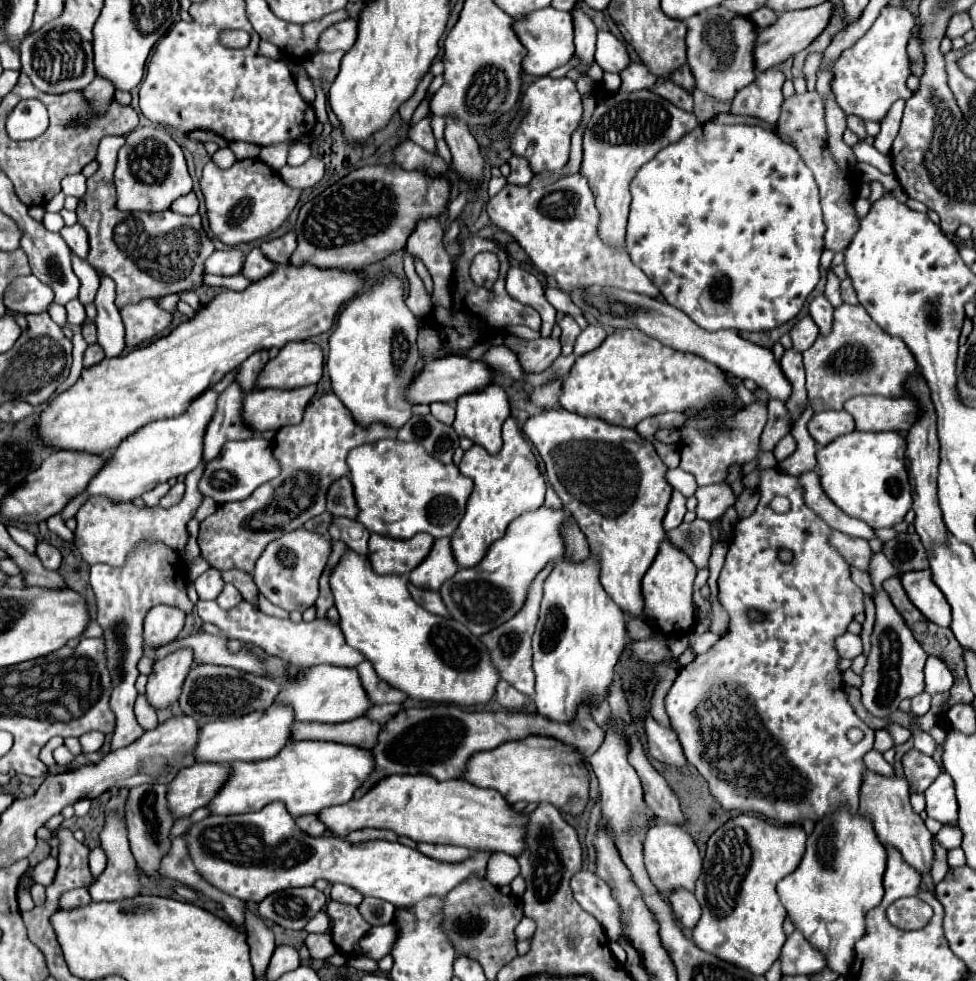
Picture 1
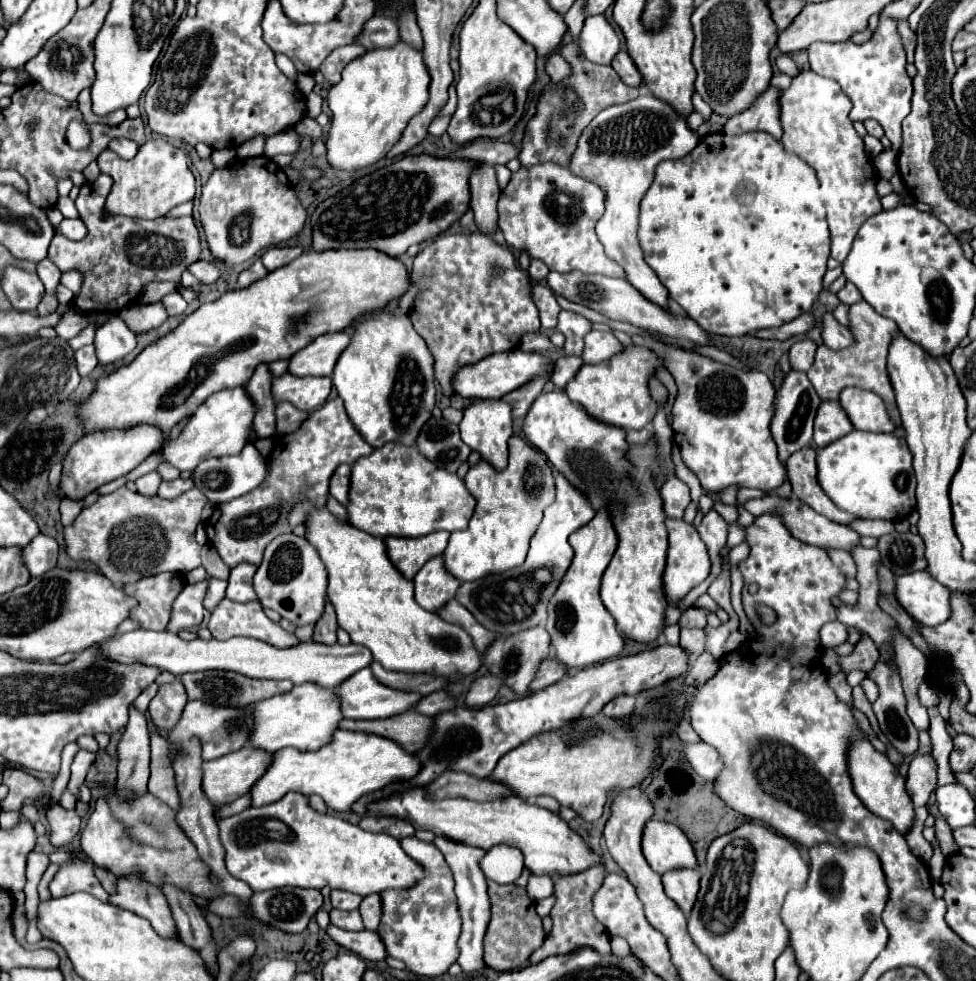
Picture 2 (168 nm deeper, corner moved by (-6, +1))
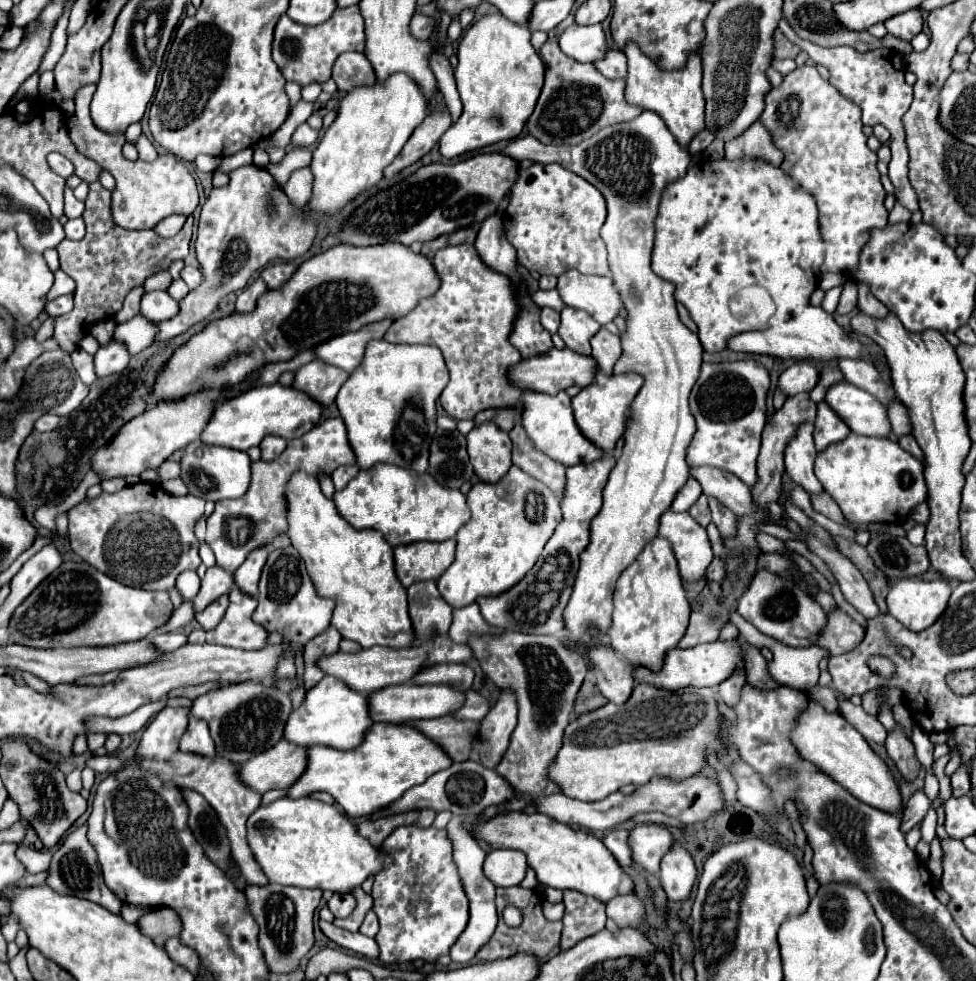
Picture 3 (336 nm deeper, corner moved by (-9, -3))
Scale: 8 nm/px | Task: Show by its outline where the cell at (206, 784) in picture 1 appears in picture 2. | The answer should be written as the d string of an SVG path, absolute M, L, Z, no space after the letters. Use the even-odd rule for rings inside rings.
M244 747L240 751L228 753L220 759L214 761L204 761L202 763L202 789L206 793L206 797L210 799L212 805L224 805L224 803L232 803L234 799L246 795L252 789L252 783L256 783L258 775L264 773L264 767L268 767L268 759L272 759L272 753L268 751L260 751L254 747Z

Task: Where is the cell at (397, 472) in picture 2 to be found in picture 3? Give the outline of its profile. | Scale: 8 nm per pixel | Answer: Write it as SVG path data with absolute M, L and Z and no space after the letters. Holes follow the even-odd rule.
M391 463L361 469L355 479L333 495L343 519L355 529L377 529L391 547L415 541L445 541L471 519L467 499L459 489L439 485L429 473L415 473Z

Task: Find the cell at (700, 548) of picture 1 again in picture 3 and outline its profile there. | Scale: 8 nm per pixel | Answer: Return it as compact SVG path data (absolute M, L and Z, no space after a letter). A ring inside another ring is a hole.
M709 499L709 509L711 509L711 515L713 515L713 523L717 525L719 529L719 535L721 539L731 539L735 537L737 533L737 519L735 515L731 515L731 511L727 511L725 507L719 507L719 503L715 503L715 499Z

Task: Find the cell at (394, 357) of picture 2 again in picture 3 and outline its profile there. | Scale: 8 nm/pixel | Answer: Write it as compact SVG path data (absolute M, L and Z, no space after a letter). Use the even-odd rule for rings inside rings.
M369 341L361 365L337 395L339 413L349 429L357 465L367 469L379 461L425 473L429 443L437 429L437 399L449 381L439 347Z

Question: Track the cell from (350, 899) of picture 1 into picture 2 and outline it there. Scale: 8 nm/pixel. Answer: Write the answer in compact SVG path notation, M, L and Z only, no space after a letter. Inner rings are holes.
M334 889L330 893L330 901L332 901L332 907L334 909L344 909L344 911L350 911L350 909L358 909L362 897L356 895L356 893L350 893L350 891L342 891L342 889Z

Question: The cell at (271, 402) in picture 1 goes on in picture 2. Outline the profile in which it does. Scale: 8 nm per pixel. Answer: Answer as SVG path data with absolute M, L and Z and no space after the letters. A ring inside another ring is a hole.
M284 373L272 381L274 401L290 401L302 411L314 411L316 407L324 405L330 389L330 377L296 377L292 373Z

